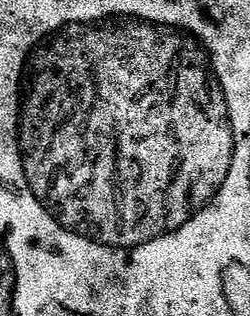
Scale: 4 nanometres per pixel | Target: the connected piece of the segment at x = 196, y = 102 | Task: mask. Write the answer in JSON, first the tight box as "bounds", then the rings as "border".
{"bounds":[20,23,234,245],"border":[[[118,23],[115,25],[118,25],[115,29],[106,29],[110,27],[82,27],[77,31],[66,31],[53,39],[47,40],[33,54],[32,73],[34,69],[34,78],[31,81],[29,78],[28,92],[25,94],[22,106],[20,144],[22,147],[24,171],[30,184],[30,197],[34,197],[34,201],[38,201],[38,209],[42,209],[42,213],[46,213],[46,217],[50,217],[50,221],[54,221],[54,225],[58,225],[58,229],[62,229],[62,233],[70,233],[70,237],[78,237],[78,241],[86,241],[86,245],[94,245],[94,237],[102,237],[102,229],[106,229],[106,225],[98,225],[98,221],[106,221],[106,209],[110,209],[110,205],[106,205],[106,197],[110,197],[110,193],[106,193],[106,189],[146,189],[146,193],[154,193],[154,197],[158,197],[158,193],[162,193],[162,197],[174,197],[174,189],[218,189],[224,187],[224,179],[228,179],[228,171],[232,167],[232,159],[234,158],[234,132],[232,131],[226,96],[222,90],[222,84],[219,83],[214,75],[213,68],[208,60],[208,54],[201,44],[195,38],[181,31],[149,23]]]}

